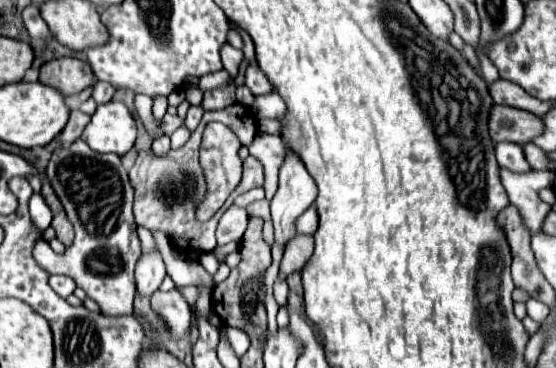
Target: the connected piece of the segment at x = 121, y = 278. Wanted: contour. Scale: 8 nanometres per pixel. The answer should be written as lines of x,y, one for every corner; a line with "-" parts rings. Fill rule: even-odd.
84,140
54,150
48,162
48,178
58,194
70,222
74,224
76,238
64,254
56,254
46,240
34,246
34,258
50,274
70,276
96,304
104,316
130,316
136,296
134,268
142,256
140,238
132,214
134,188
120,162
120,156
94,152

